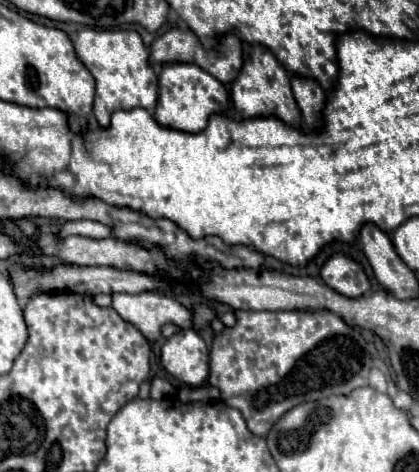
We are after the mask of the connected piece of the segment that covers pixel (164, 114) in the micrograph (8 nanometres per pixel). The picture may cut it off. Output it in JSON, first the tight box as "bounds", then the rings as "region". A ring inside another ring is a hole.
{"bounds":[153,62,227,132],"region":[[[175,62],[161,66],[159,98],[153,114],[159,124],[183,132],[201,132],[207,126],[209,116],[215,112],[223,112],[225,104],[227,104],[227,90],[223,88],[223,84],[197,64]]]}

